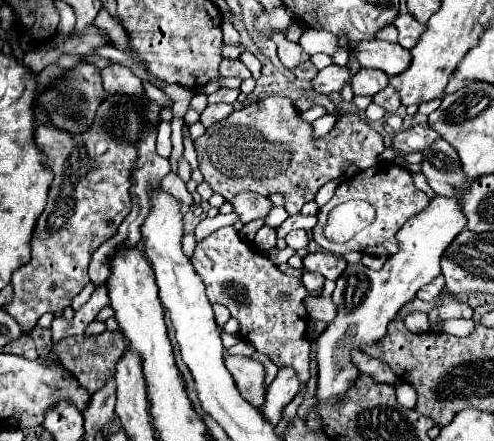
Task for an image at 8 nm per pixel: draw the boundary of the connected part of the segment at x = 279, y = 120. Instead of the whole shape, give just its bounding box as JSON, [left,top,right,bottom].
[195,97,385,215]

